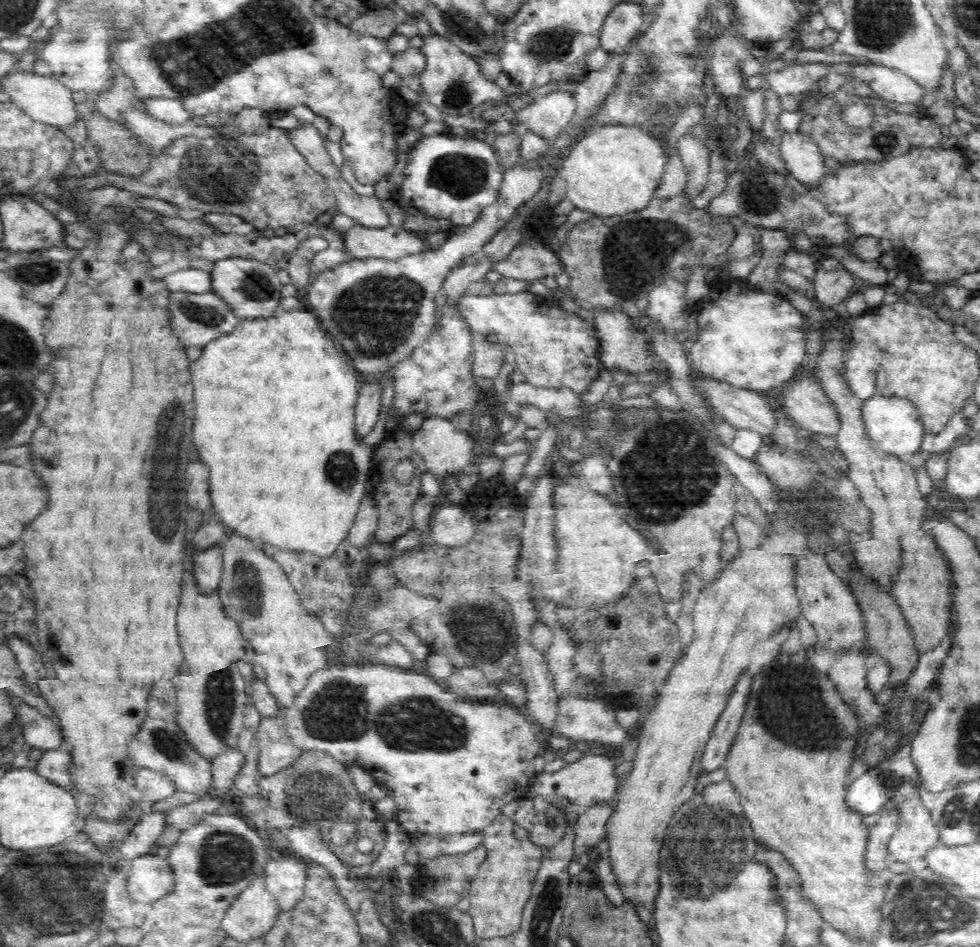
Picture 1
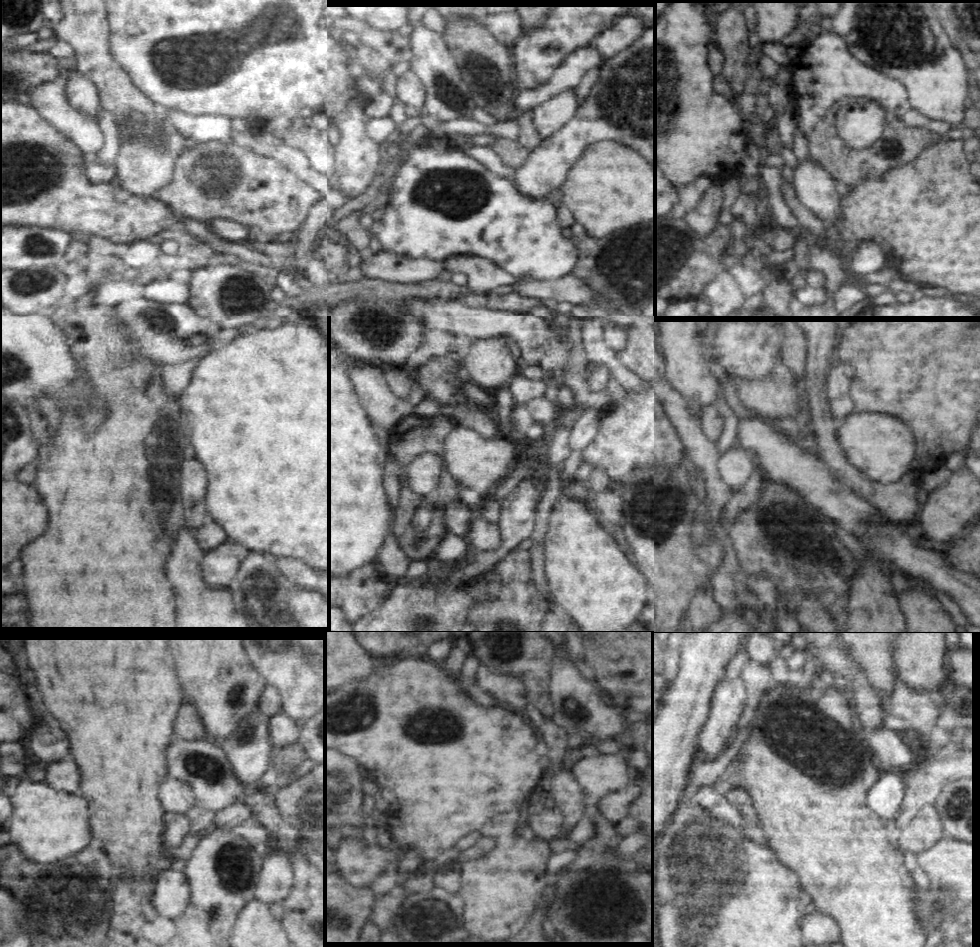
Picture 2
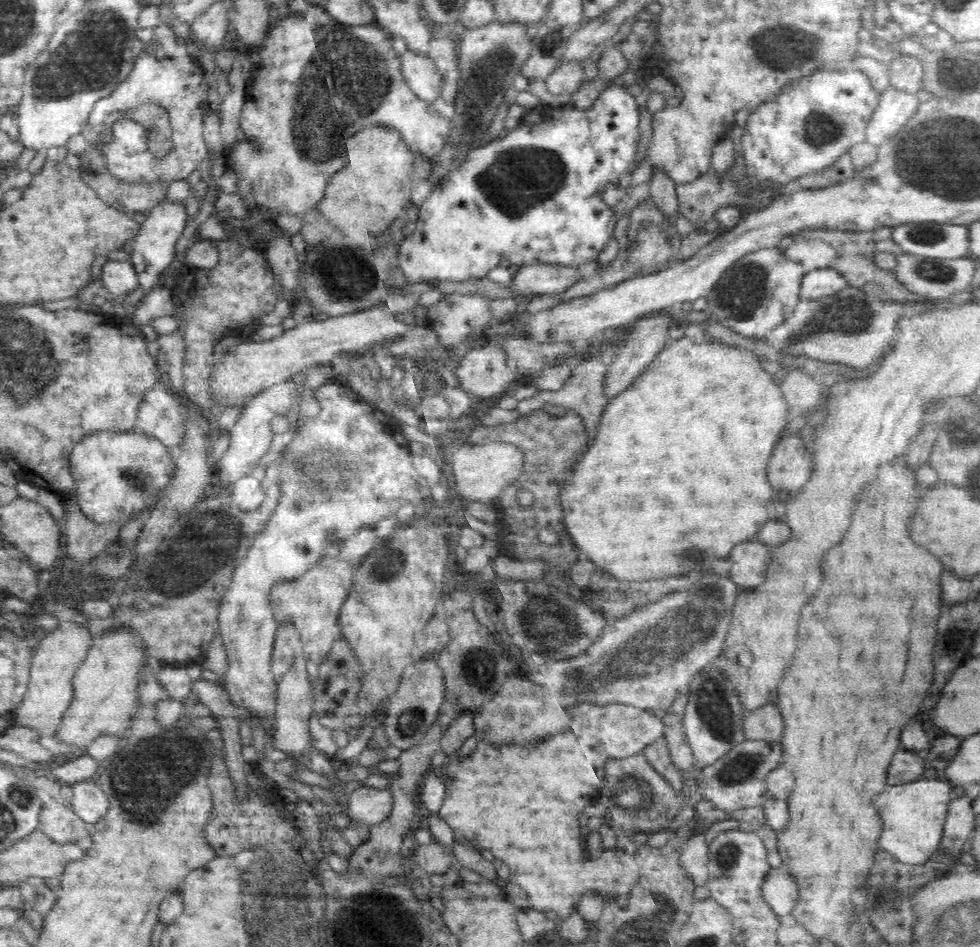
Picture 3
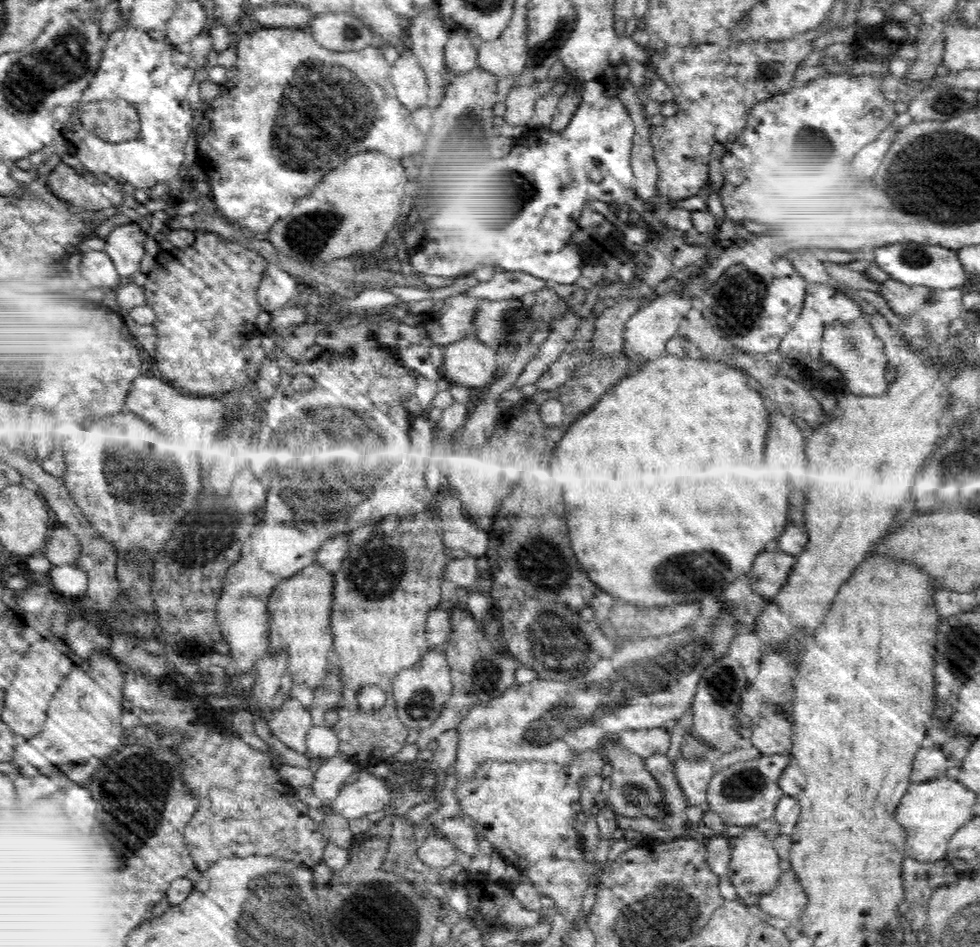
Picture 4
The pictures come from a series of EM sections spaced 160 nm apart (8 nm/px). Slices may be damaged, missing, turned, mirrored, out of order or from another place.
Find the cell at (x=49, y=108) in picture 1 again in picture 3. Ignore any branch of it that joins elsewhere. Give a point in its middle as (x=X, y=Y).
(x=895, y=108)

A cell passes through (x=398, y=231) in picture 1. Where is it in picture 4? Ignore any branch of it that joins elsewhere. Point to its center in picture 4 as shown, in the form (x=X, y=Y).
(x=506, y=285)

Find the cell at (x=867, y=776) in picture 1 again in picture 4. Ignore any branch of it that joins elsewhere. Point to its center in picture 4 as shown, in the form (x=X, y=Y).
(x=79, y=806)

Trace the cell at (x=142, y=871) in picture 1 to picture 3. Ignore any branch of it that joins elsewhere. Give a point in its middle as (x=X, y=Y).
(x=780, y=891)

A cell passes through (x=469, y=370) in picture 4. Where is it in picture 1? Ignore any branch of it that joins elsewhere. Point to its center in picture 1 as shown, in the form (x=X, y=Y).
(x=487, y=356)

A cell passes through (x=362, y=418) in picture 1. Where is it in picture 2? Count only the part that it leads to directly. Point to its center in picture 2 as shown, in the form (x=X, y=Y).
(x=383, y=408)

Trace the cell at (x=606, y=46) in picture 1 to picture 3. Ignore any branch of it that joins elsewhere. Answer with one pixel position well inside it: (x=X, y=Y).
(x=352, y=6)

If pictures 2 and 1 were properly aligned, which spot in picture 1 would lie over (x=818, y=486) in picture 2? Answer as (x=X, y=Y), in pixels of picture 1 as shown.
(x=835, y=469)

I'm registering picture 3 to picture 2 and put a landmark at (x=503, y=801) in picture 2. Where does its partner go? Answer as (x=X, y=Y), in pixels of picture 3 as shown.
(x=476, y=824)

